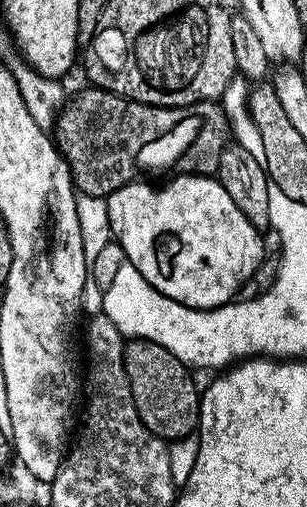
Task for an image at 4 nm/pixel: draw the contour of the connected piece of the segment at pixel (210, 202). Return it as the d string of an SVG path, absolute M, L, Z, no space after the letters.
M179 174L171 179L167 186L149 186L146 182L130 180L111 192L106 198L111 235L122 245L126 261L131 262L138 269L140 276L144 276L144 280L148 280L148 284L152 284L152 288L156 288L164 296L185 306L191 306L197 310L215 310L217 306L225 306L227 302L231 301L241 291L242 285L261 267L264 261L264 255L262 255L263 235L248 220L248 216L244 216L244 212L240 212L240 208L236 208L236 204L232 204L232 196L228 196L228 192L224 192L217 177L204 174Z

